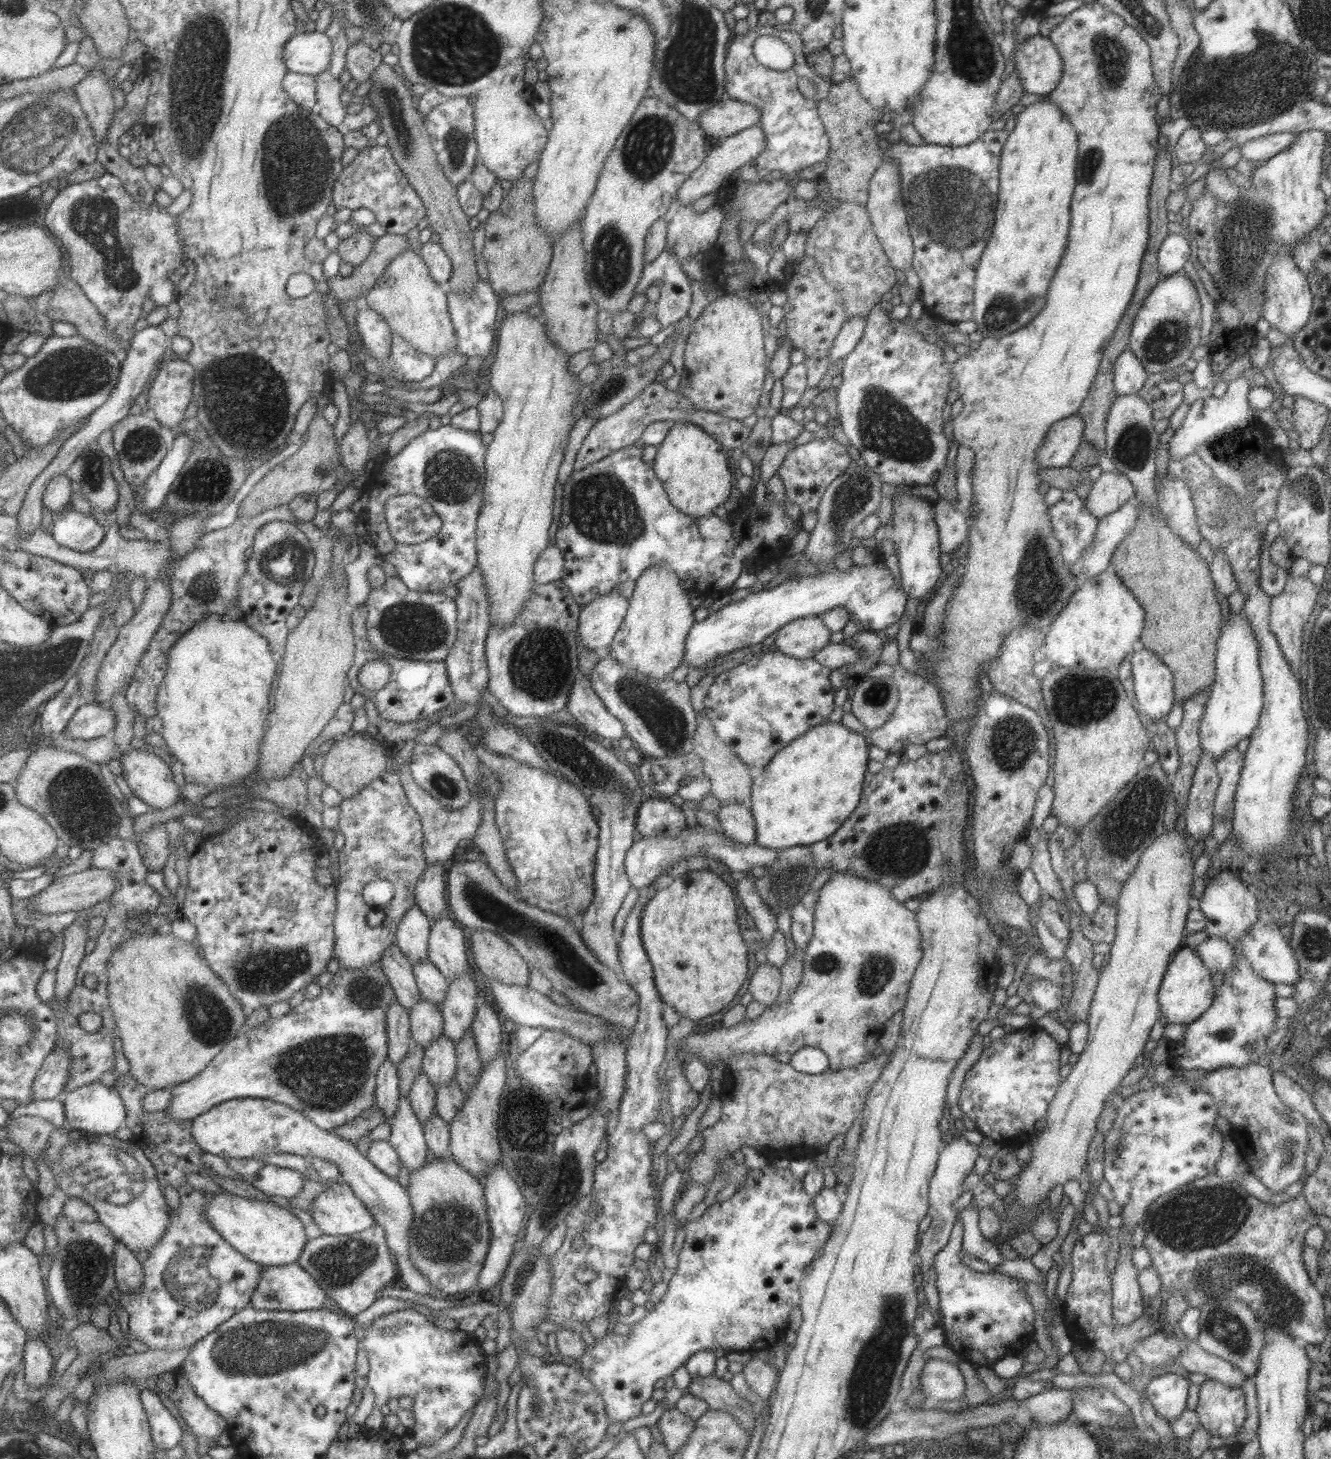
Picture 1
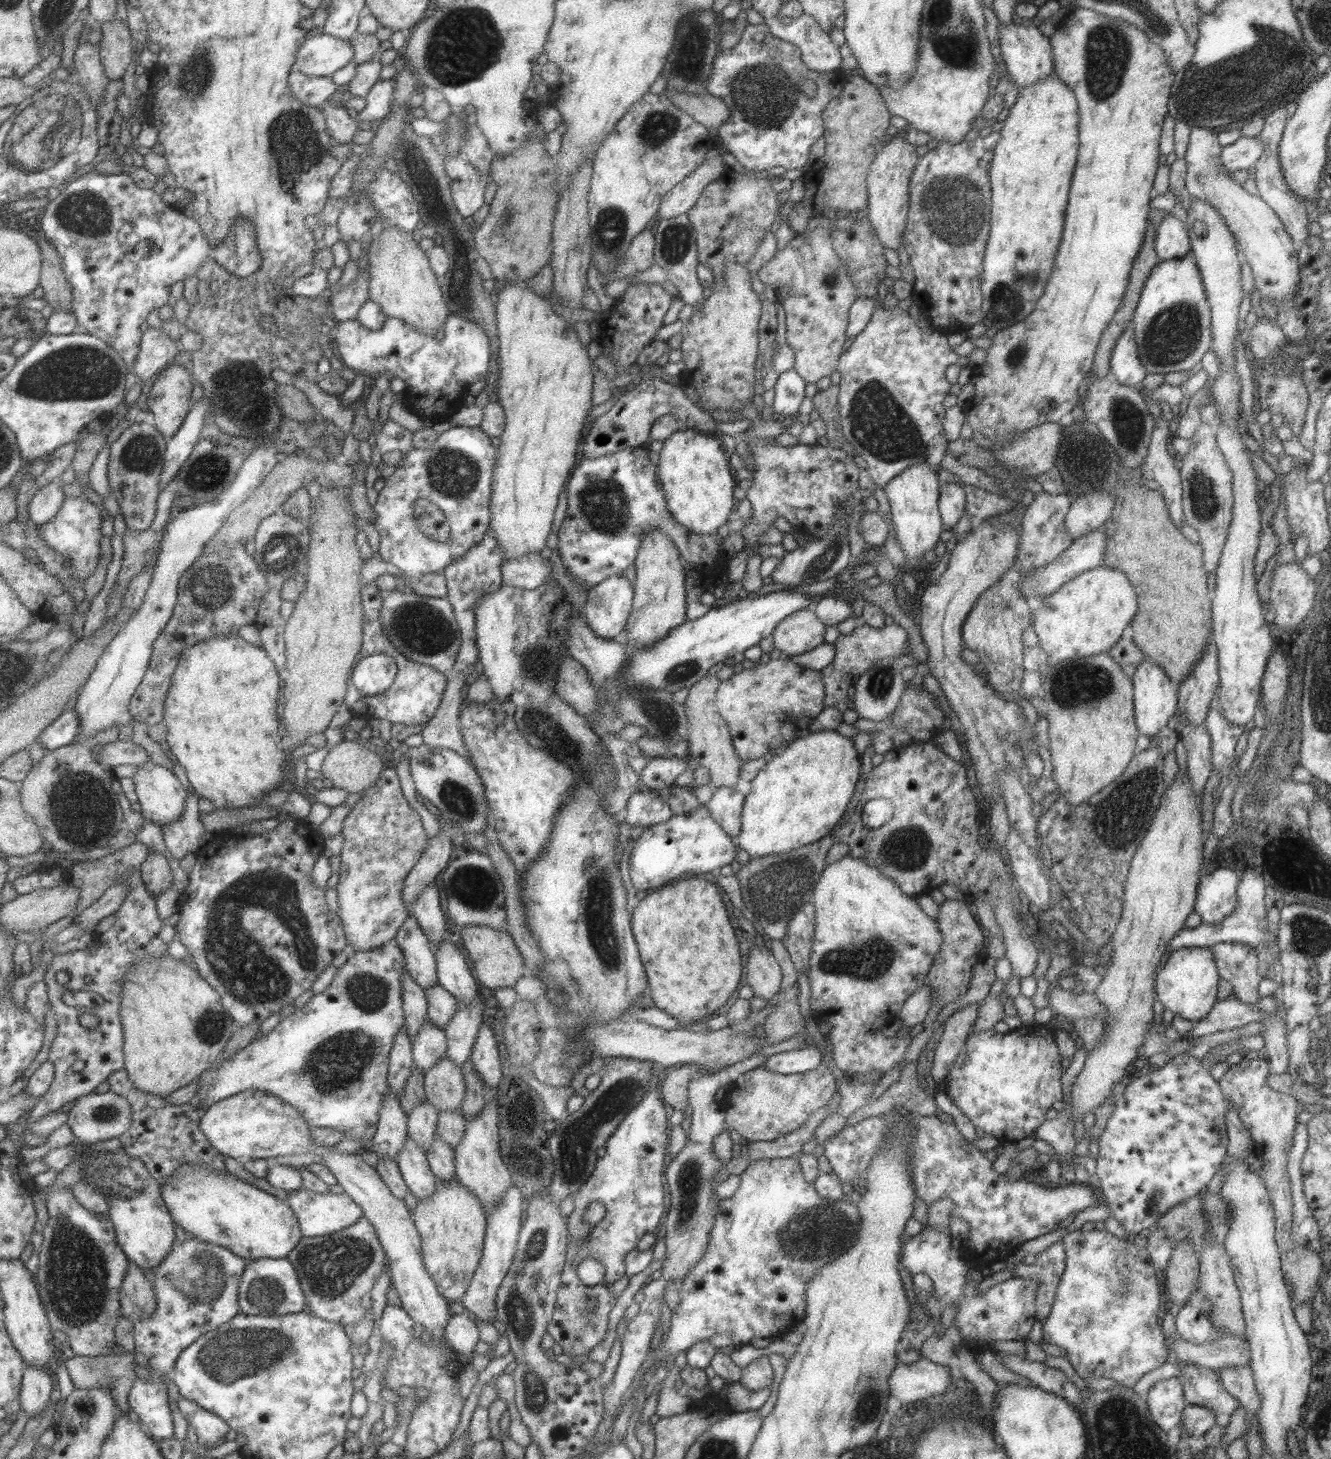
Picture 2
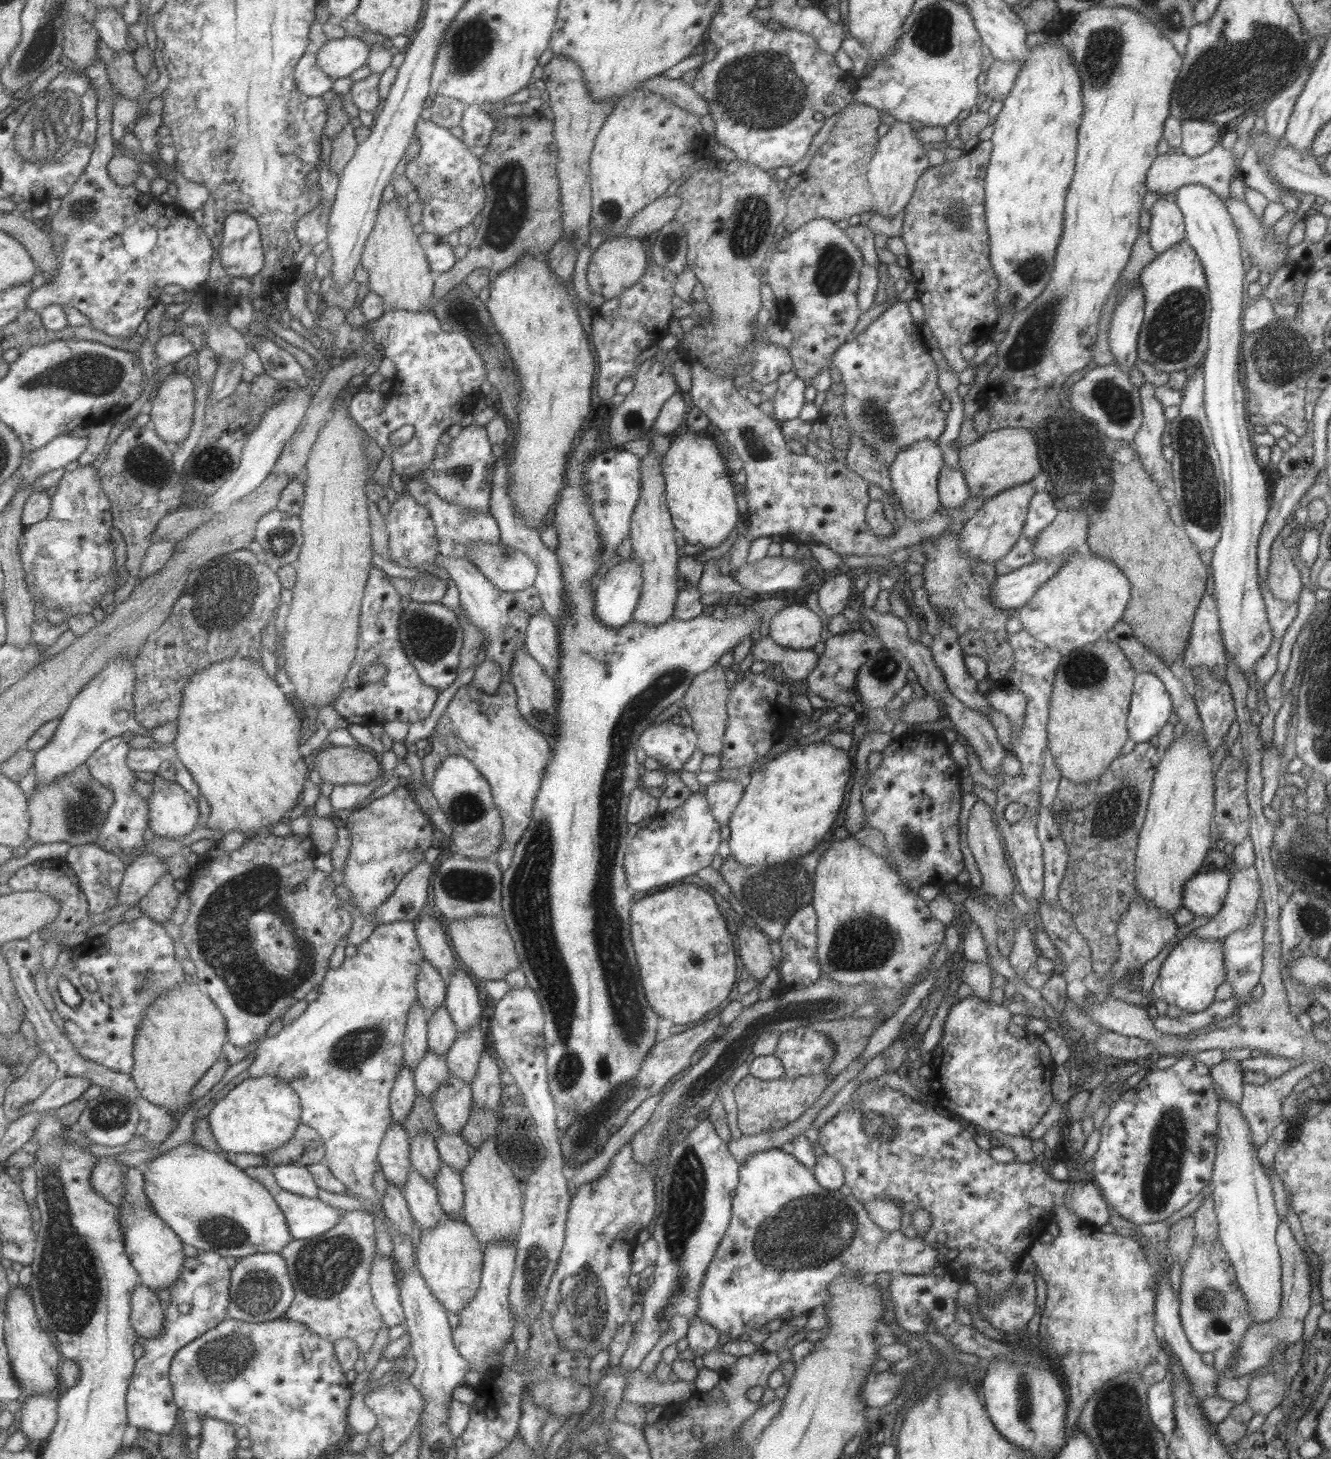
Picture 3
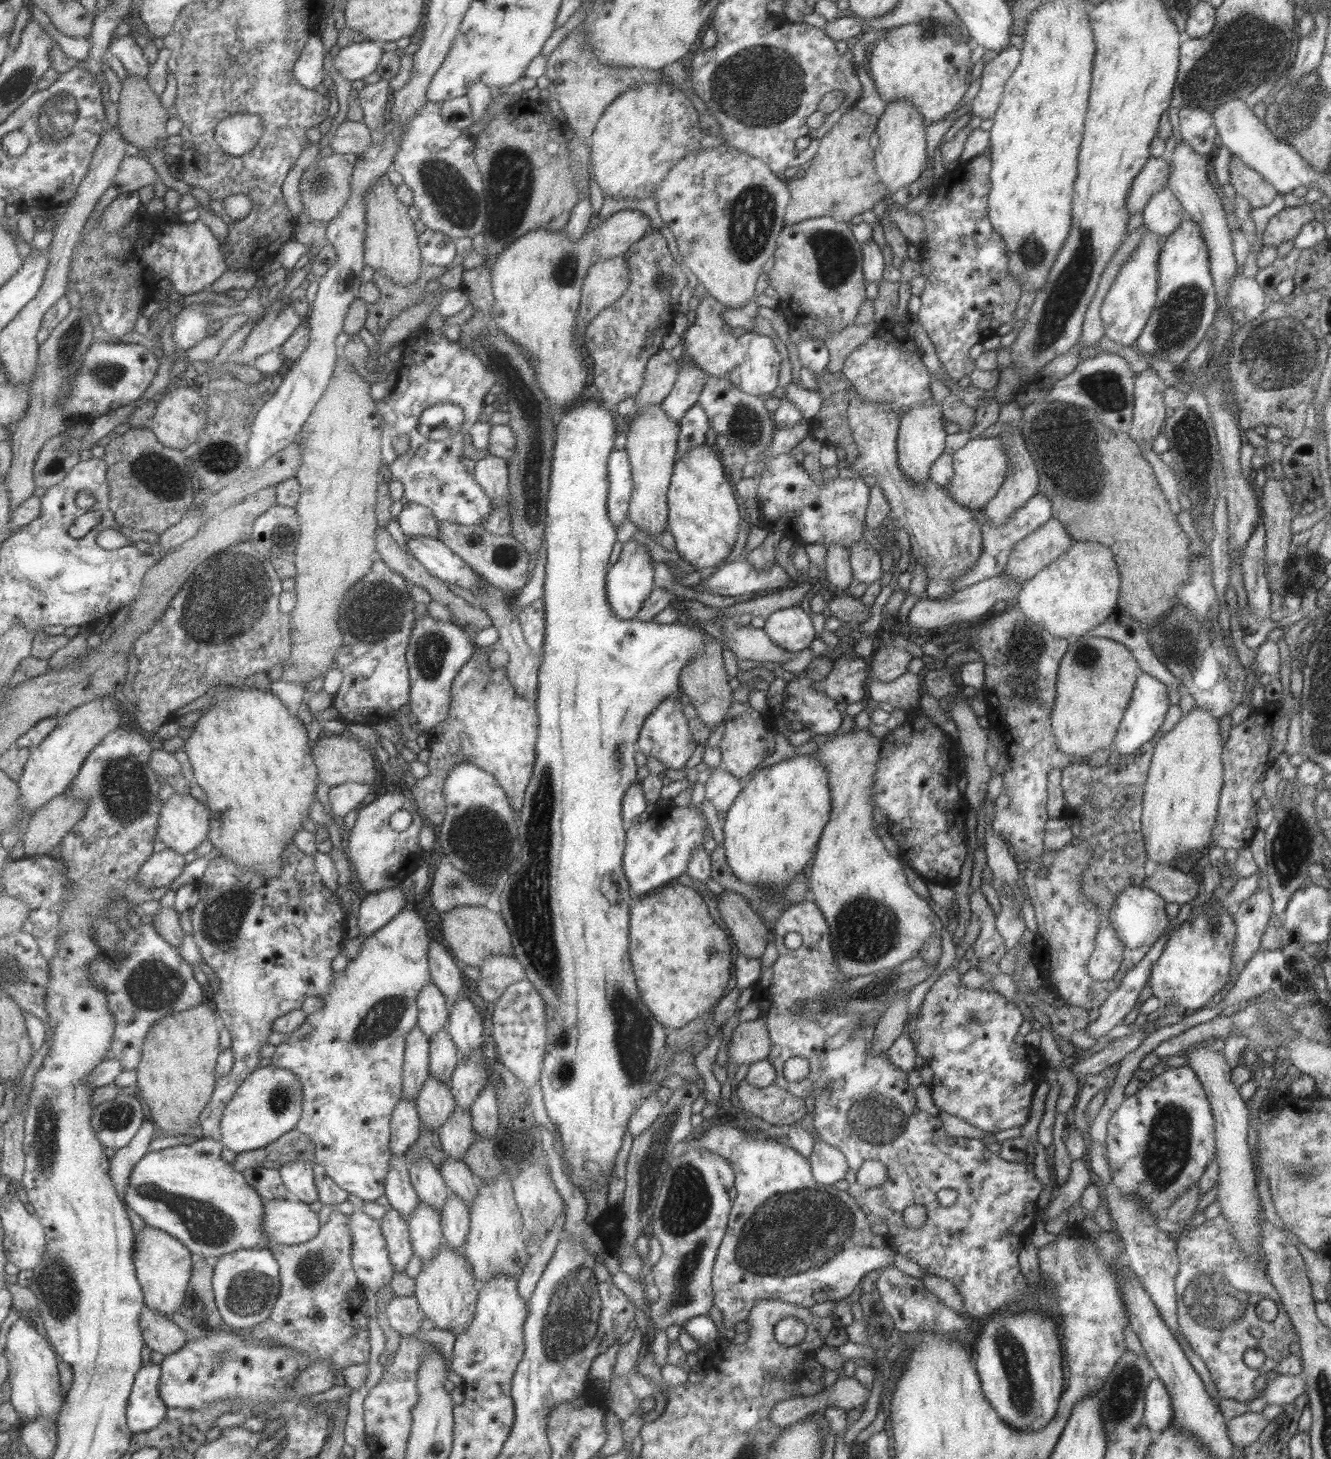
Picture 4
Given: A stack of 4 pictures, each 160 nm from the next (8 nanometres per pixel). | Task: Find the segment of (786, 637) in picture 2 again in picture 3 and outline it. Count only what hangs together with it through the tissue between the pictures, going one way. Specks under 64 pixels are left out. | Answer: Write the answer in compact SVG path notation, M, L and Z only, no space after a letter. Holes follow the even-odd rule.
M791 604L771 618L769 638L778 646L793 650L813 648L820 640L824 624L806 606Z

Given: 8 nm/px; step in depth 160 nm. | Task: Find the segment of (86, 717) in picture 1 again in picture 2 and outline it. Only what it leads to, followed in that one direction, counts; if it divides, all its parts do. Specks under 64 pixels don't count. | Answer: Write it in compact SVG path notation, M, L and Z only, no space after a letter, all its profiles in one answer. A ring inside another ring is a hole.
M65 711L50 724L38 740L48 753L74 744L81 732L83 732L82 720L78 717L78 712Z

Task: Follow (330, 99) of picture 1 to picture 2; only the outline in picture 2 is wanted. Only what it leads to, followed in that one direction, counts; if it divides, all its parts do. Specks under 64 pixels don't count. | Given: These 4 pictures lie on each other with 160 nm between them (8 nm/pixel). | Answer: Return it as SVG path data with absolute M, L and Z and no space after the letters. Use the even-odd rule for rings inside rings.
M327 100L321 105L323 120L325 120L326 132L330 135L334 145L351 143L353 135L359 129L357 122L347 114L347 110L339 105L329 105Z

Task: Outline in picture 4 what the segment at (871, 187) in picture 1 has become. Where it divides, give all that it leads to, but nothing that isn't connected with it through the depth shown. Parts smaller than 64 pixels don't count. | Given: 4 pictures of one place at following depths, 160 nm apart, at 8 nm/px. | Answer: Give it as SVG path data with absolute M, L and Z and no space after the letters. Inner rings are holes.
M903 99L886 102L874 129L879 137L879 144L873 154L875 174L887 190L887 197L917 180L927 162L924 118L915 110L915 106Z

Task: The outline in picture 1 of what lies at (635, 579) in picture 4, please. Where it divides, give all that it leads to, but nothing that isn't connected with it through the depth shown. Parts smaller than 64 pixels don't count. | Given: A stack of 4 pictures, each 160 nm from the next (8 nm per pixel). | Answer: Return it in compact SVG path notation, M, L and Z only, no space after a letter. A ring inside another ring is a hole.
M616 589L607 595L599 596L595 600L591 600L589 604L583 605L580 608L576 632L580 647L583 646L596 652L606 651L611 645L612 639L615 637L621 622L623 622L627 608L628 600L623 596L619 596Z

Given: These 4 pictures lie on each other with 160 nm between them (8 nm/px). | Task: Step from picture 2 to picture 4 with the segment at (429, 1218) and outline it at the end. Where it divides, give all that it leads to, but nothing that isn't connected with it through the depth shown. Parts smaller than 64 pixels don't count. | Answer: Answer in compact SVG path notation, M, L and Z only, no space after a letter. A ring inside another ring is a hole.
M442 1245L435 1256L422 1262L414 1279L412 1295L430 1327L449 1330L454 1336L466 1332L476 1311L476 1300L482 1283L473 1276L470 1264L462 1253L459 1250L447 1250Z

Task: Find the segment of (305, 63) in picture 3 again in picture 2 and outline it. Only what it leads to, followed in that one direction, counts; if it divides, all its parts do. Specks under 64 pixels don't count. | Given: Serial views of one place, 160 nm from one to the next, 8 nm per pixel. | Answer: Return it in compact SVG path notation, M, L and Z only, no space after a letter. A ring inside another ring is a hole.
M290 71L288 83L292 95L307 107L321 107L337 90L331 77L311 76L299 71Z

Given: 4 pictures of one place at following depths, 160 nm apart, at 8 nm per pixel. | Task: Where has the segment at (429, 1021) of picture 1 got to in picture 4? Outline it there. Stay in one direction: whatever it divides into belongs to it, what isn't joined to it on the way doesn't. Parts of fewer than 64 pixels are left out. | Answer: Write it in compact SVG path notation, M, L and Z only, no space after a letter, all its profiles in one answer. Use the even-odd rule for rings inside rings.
M425 1078L425 1083L415 1099L415 1109L419 1116L420 1125L429 1131L437 1129L447 1121L455 1108L455 1100L450 1094L449 1086L437 1078Z

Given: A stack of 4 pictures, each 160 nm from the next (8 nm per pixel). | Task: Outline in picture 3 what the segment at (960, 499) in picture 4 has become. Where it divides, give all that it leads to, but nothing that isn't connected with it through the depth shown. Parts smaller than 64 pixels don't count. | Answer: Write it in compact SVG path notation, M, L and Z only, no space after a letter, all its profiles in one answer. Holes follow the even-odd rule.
M1005 427L987 431L975 442L959 448L958 470L963 473L968 496L995 496L1003 489L1027 481L1040 472L1037 445L1030 429Z

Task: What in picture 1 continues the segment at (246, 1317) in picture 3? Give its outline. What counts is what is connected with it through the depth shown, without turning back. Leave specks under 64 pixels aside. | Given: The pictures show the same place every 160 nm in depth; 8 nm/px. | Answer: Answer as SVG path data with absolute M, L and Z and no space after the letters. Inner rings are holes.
M296 1262L279 1266L260 1265L260 1273L249 1297L251 1308L263 1310L315 1310L328 1306L324 1292L317 1283Z

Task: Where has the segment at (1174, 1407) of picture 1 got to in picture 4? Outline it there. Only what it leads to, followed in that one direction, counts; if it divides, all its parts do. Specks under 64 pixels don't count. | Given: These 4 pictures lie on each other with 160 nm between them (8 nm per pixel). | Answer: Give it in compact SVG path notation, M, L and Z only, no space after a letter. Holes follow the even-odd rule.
M1152 1377L1145 1388L1142 1423L1147 1427L1153 1441L1172 1422L1172 1416L1170 1396L1165 1385Z

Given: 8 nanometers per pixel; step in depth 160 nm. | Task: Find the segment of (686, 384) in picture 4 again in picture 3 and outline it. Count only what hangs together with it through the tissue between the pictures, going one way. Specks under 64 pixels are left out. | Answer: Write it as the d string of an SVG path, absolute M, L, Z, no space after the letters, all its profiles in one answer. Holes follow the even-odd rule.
M678 390L673 396L669 396L659 409L652 428L654 434L671 436L682 430L685 400L680 393Z

